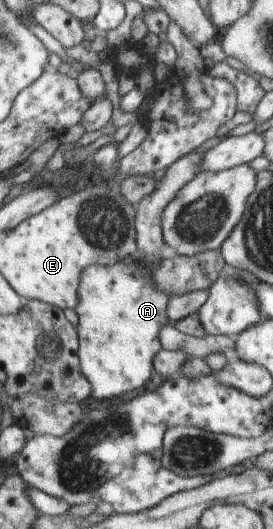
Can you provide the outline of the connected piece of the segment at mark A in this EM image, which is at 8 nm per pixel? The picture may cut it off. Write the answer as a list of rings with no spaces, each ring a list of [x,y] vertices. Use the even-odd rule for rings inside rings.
[[[131,256],[113,265],[93,265],[81,281],[81,305],[76,305],[80,325],[80,359],[82,370],[92,382],[93,399],[109,401],[141,389],[155,368],[155,357],[163,349],[160,331],[169,325],[168,303],[171,297],[156,286],[154,273]]]

